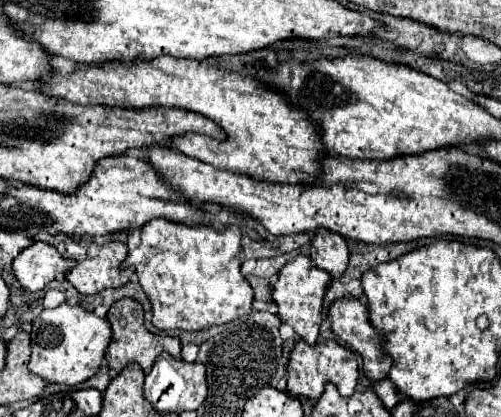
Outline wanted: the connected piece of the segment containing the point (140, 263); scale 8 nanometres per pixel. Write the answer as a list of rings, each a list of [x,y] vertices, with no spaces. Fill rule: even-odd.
[[[152,219],[142,227],[142,239],[140,245],[128,253],[128,257],[122,261],[124,267],[134,267],[138,281],[148,295],[152,303],[152,325],[170,331],[170,329],[182,329],[182,331],[202,331],[210,329],[214,325],[224,325],[236,317],[242,317],[250,313],[252,309],[252,287],[240,273],[242,265],[242,253],[240,253],[240,229],[238,227],[226,227],[224,231],[216,231],[210,225],[200,227],[188,227],[180,223],[172,223],[166,219]]]

